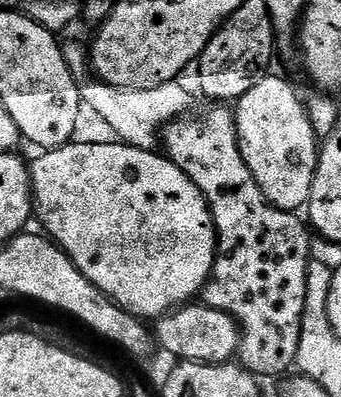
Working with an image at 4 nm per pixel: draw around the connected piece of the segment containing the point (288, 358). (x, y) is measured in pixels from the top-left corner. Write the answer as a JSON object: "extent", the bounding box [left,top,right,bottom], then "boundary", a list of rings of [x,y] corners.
{"extent":[160,107,312,378],"boundary":[[[210,107],[203,117],[194,116],[170,122],[161,134],[160,145],[165,156],[176,163],[176,167],[180,167],[180,171],[184,171],[184,175],[196,183],[196,187],[200,187],[214,217],[218,254],[214,256],[210,278],[200,297],[205,305],[228,314],[238,325],[242,335],[242,342],[238,345],[242,368],[254,376],[281,378],[295,368],[300,351],[300,327],[308,287],[312,233],[307,222],[298,218],[301,216],[297,212],[278,209],[266,202],[266,196],[260,191],[256,179],[252,179],[252,171],[248,171],[248,163],[244,163],[240,155],[233,108]]]}

